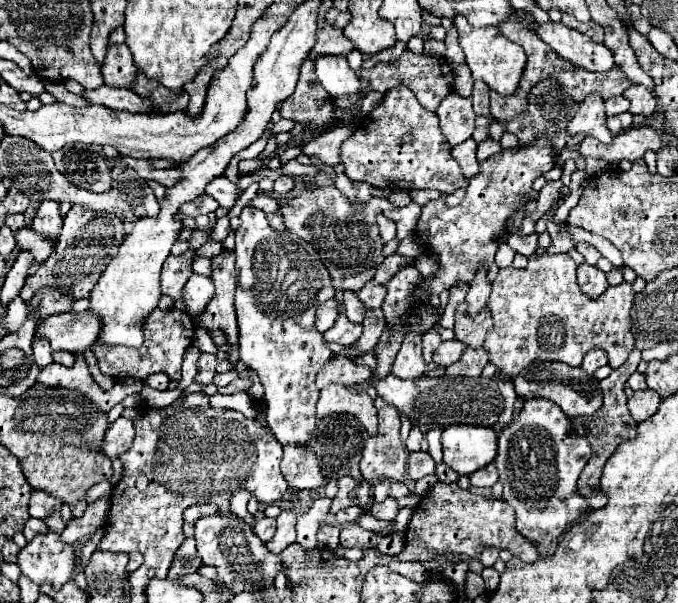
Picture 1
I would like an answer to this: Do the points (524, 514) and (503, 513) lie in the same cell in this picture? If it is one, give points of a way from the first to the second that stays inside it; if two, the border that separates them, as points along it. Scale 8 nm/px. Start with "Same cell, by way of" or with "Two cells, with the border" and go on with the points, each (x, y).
Two cells, with the border (501, 498), (505, 499), (505, 502), (508, 502), (514, 508), (514, 525), (517, 527), (518, 533), (534, 542), (534, 545), (537, 545), (538, 552)

